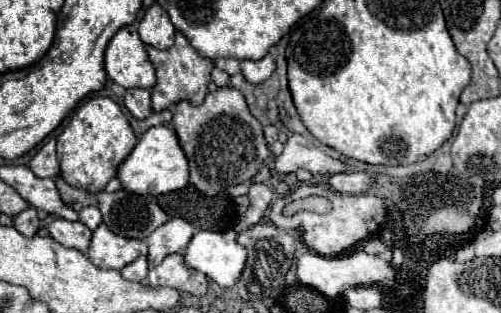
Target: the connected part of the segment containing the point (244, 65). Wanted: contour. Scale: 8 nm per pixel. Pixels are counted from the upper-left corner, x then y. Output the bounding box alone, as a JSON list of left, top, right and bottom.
[241,54,275,84]

